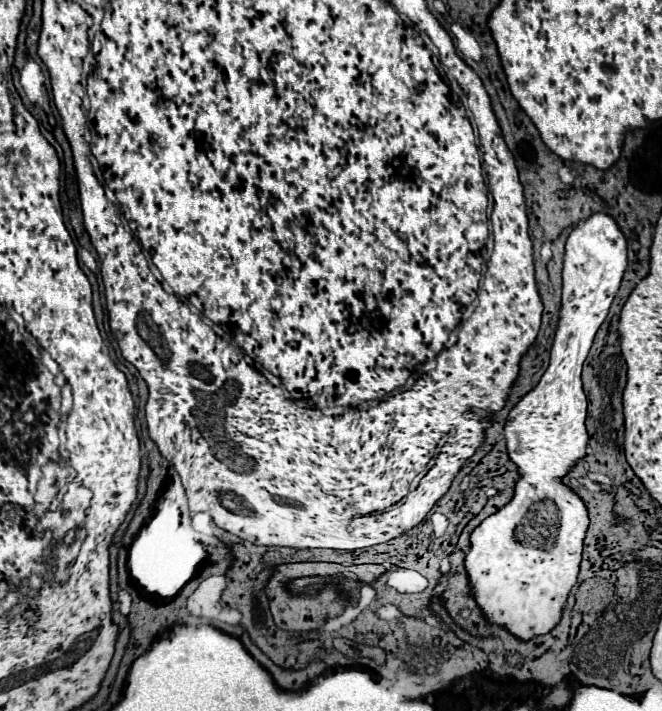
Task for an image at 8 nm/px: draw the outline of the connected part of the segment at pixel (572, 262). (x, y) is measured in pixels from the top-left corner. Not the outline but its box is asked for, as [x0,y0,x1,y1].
[464,214,626,642]

